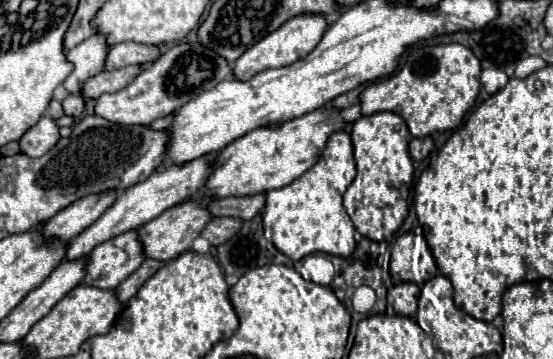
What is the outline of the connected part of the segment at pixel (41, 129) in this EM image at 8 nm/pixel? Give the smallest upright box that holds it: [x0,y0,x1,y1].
[19,116,59,158]

